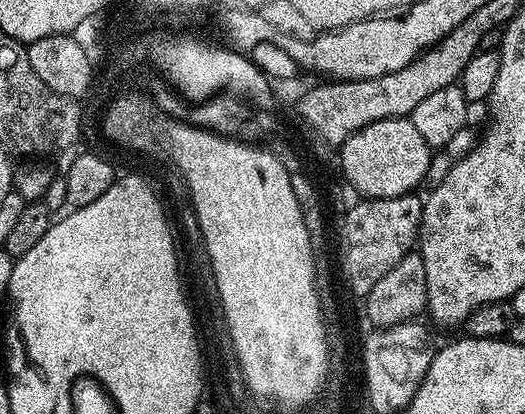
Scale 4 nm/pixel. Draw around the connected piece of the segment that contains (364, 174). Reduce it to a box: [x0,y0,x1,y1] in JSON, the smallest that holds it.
[337,117,433,198]

